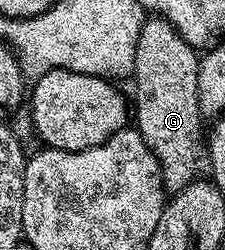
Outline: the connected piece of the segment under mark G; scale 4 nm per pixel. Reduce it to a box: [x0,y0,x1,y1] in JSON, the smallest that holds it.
[133,16,205,195]

